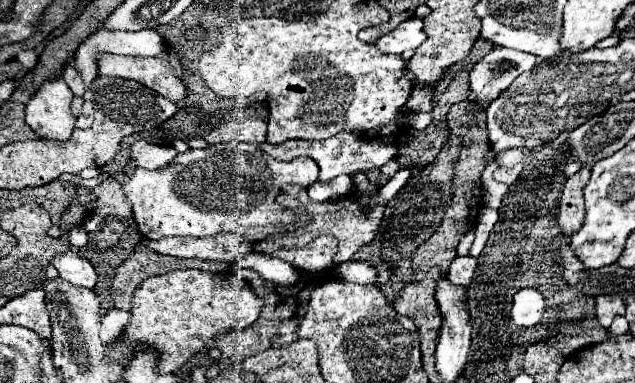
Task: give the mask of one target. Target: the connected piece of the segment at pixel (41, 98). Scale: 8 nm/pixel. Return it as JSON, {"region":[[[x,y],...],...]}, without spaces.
{"region":[[[63,79],[45,81],[31,97],[25,107],[25,121],[39,139],[61,143],[71,137],[75,129],[75,117],[69,109],[71,99],[73,93]]]}

